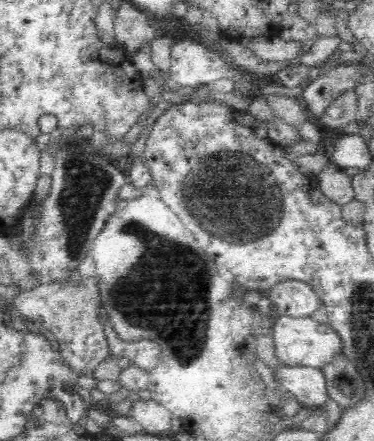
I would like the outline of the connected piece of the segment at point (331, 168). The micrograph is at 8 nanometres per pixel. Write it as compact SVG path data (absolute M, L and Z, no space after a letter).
M329 162L316 177L322 193L328 199L343 205L355 198L355 191L351 187L354 174L352 171L342 170L335 163Z

